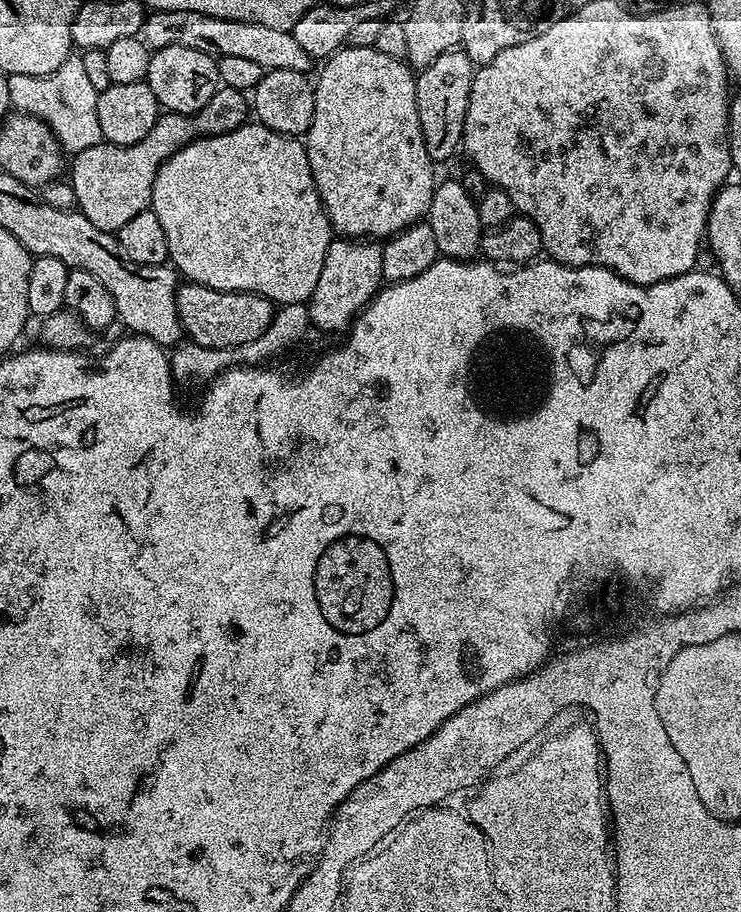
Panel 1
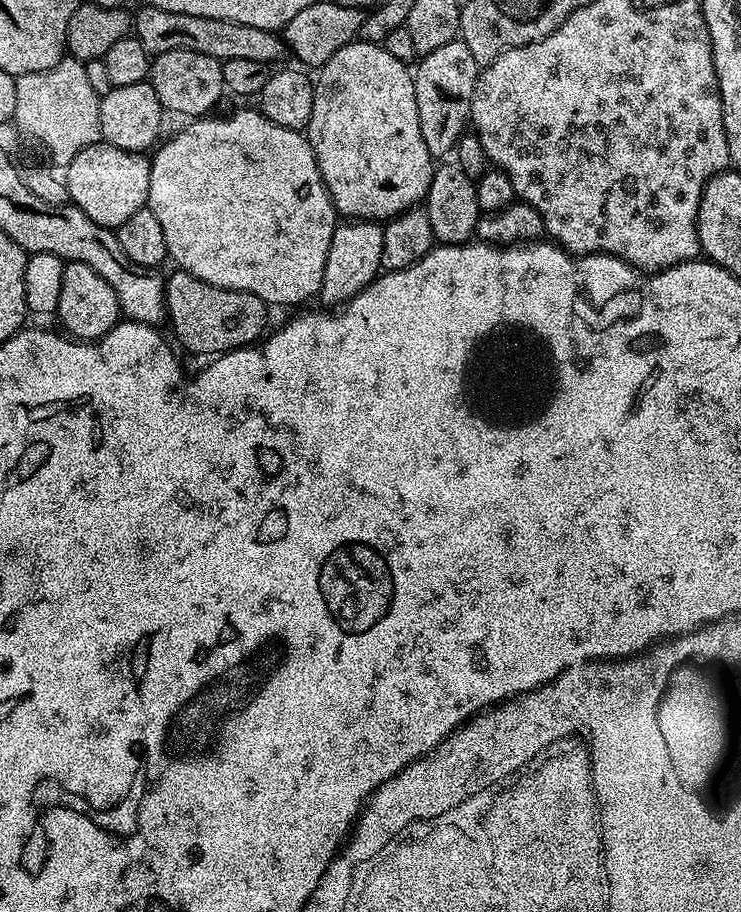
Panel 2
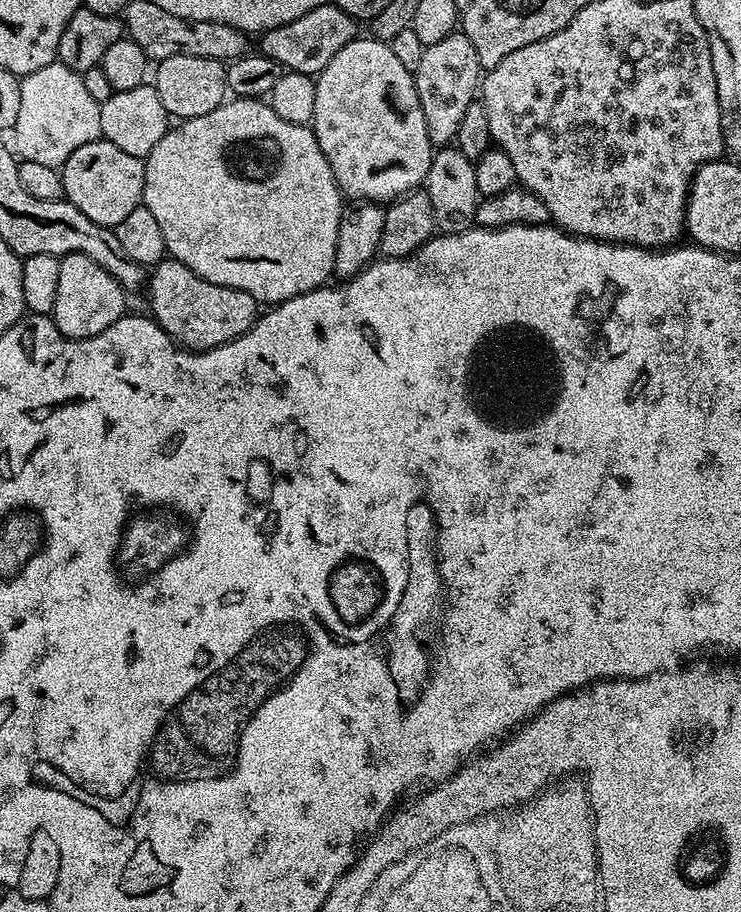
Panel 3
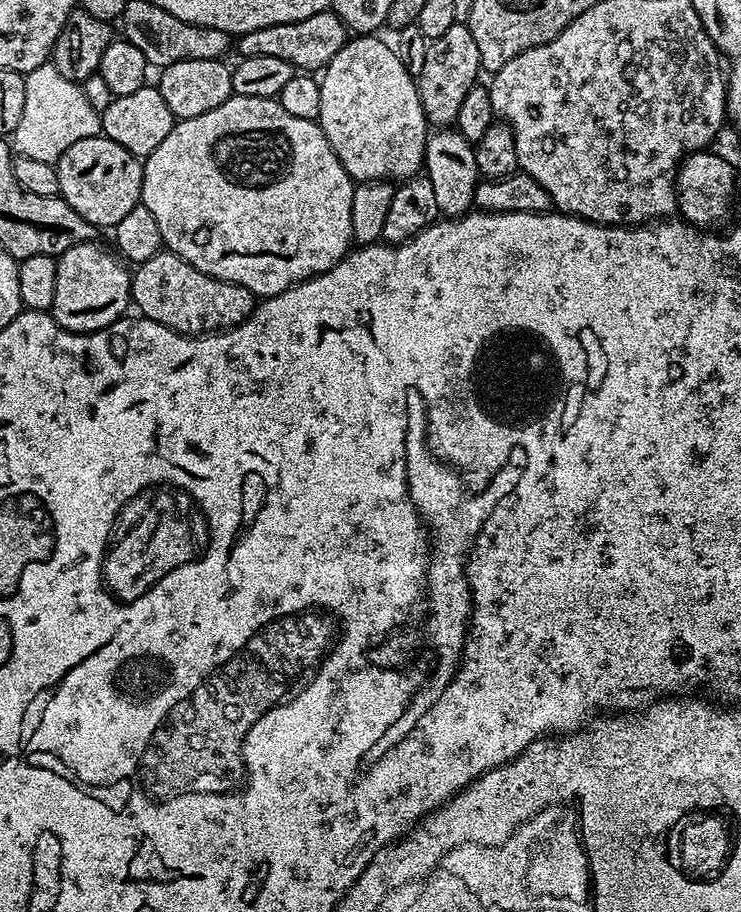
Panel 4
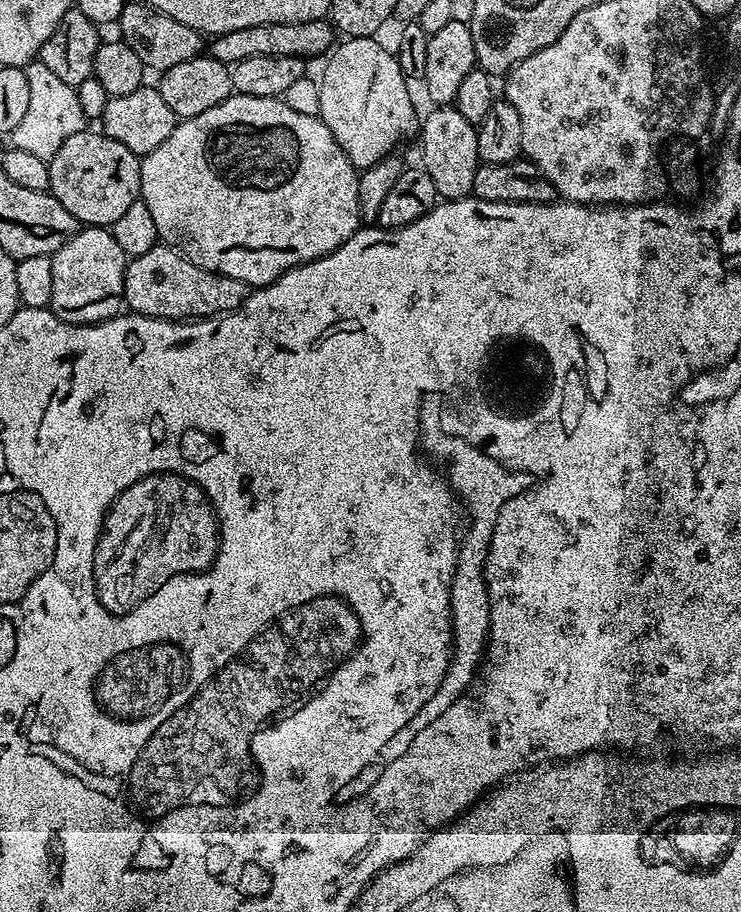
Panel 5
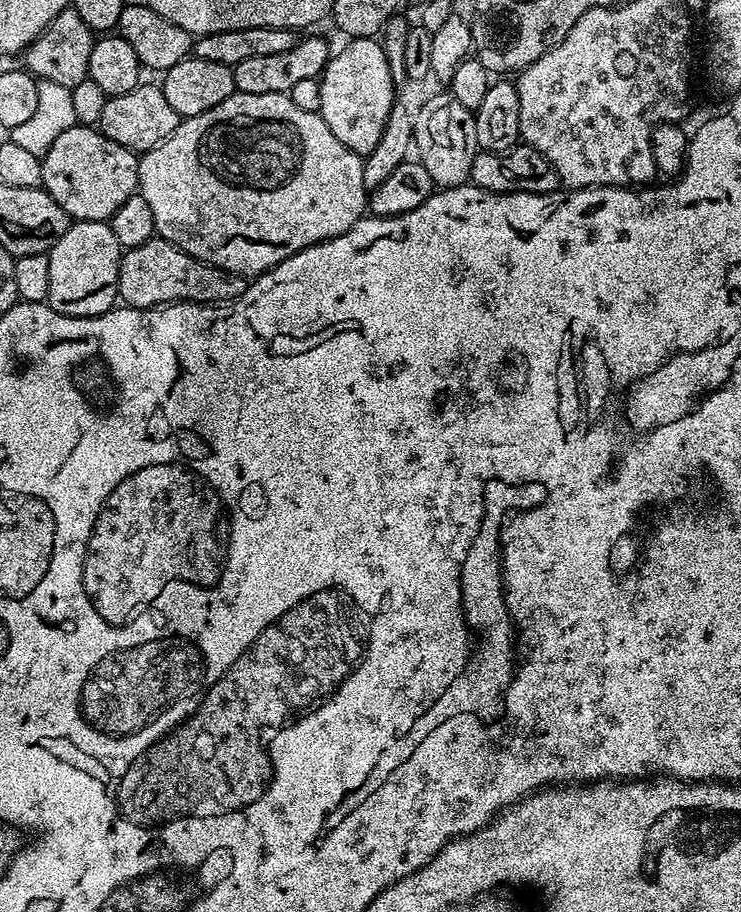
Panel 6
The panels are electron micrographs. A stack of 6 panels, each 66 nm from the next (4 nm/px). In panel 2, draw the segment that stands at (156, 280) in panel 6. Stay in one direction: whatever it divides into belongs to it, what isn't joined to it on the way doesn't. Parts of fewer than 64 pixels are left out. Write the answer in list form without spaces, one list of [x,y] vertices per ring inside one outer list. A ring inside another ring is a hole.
[[[176,270],[173,273],[164,281],[164,307],[177,345],[180,343],[196,356],[215,358],[221,352],[249,347],[265,335],[270,308],[258,294],[210,286],[210,282],[202,282],[189,272]]]

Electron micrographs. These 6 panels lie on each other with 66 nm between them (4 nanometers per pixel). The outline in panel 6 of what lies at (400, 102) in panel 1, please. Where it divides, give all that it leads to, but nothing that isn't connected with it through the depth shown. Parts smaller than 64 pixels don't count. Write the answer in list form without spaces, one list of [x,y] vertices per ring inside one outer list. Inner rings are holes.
[[[352,38],[347,41],[348,45],[340,53],[333,55],[319,77],[320,89],[322,90],[322,106],[320,107],[320,117],[334,130],[334,138],[342,142],[350,150],[354,150],[365,157],[378,146],[378,138],[382,138],[382,130],[390,118],[392,105],[397,103],[397,87],[392,83],[390,74],[390,64],[386,62],[384,45],[376,38]]]

